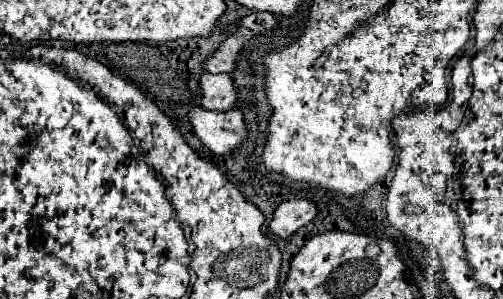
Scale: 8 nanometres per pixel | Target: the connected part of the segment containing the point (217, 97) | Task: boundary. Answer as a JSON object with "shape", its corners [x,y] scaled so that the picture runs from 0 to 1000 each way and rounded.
{"shape":[[[404,244],[396,264],[396,311],[400,311],[400,351],[408,365],[427,371],[451,371],[467,358],[467,291],[451,244]]]}

